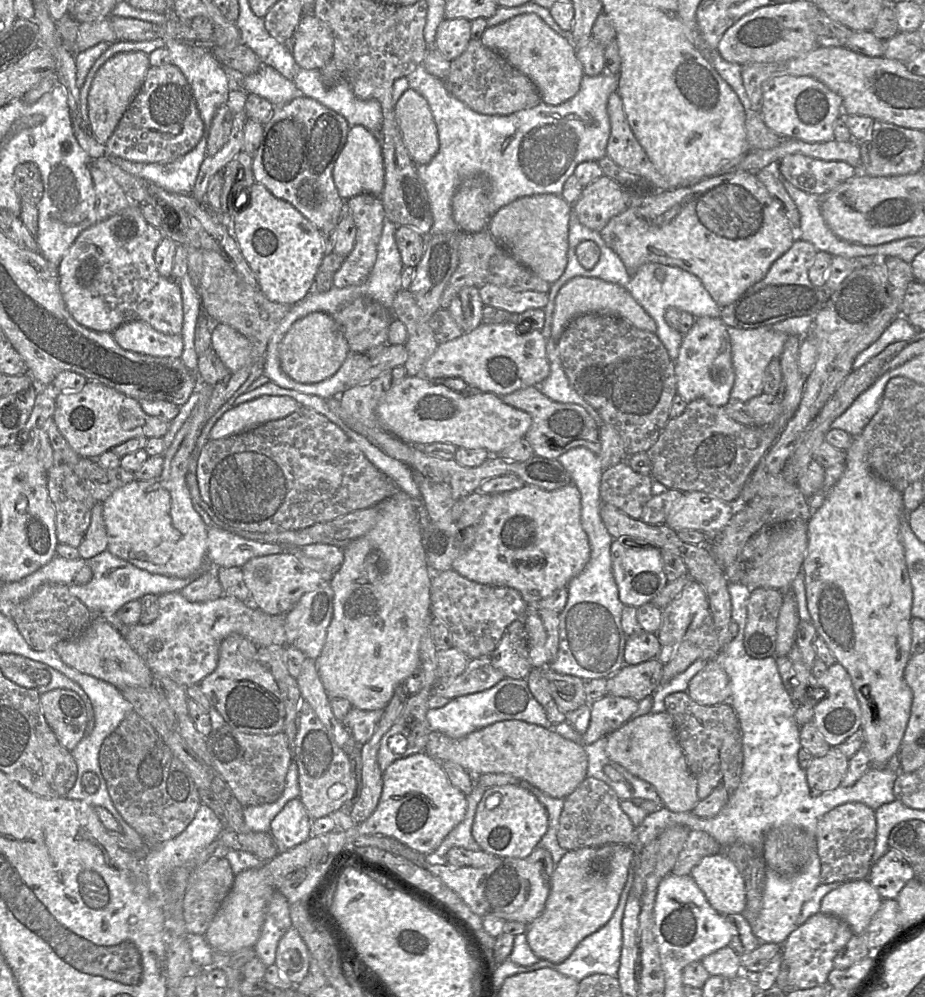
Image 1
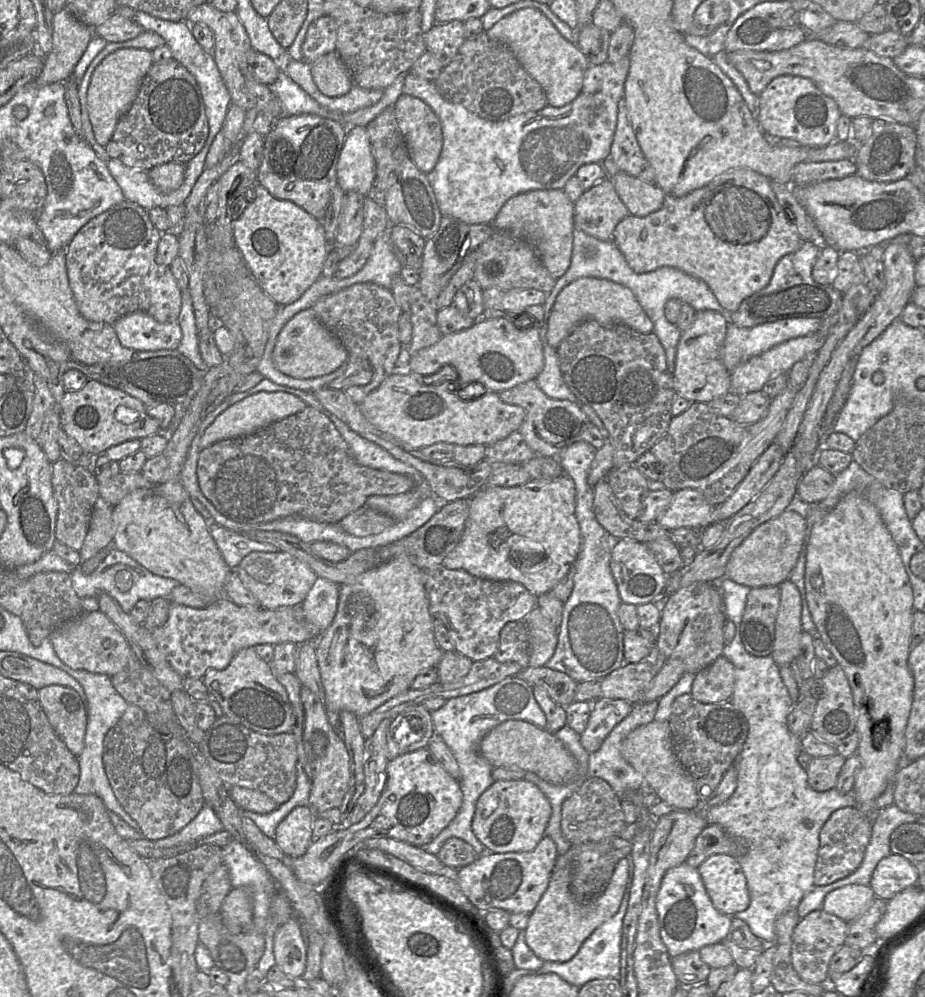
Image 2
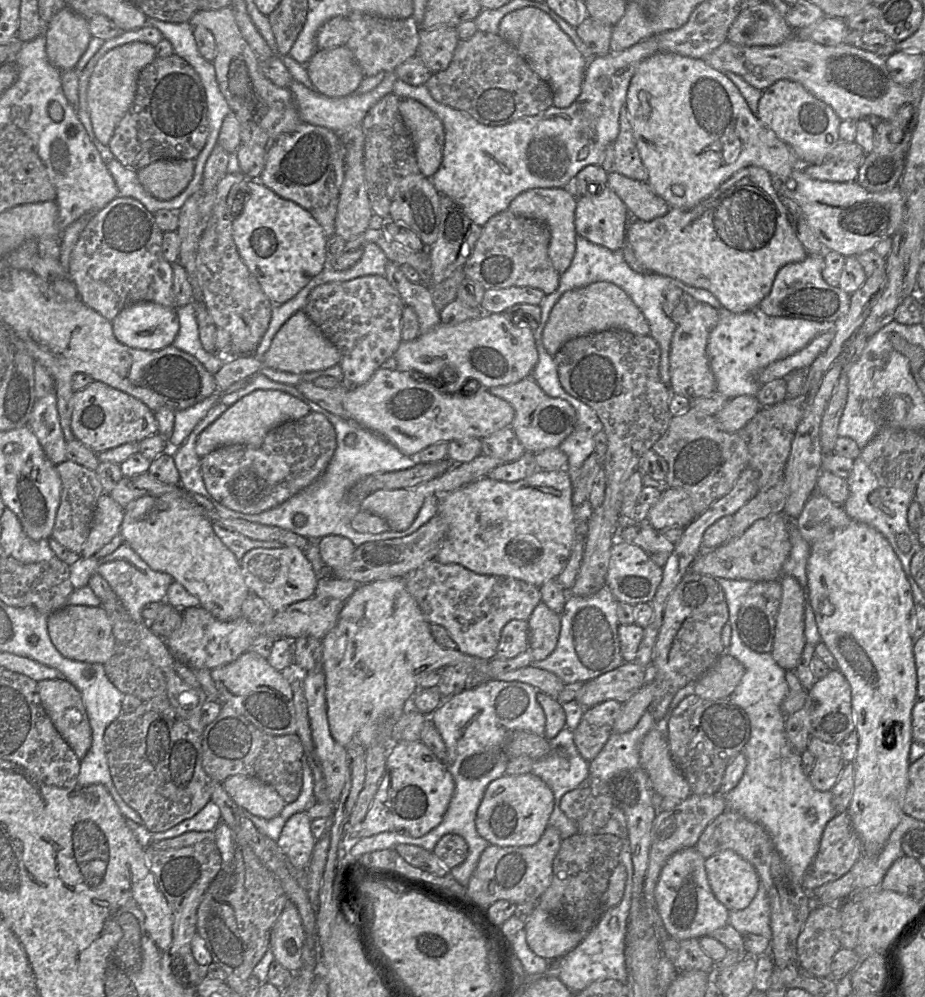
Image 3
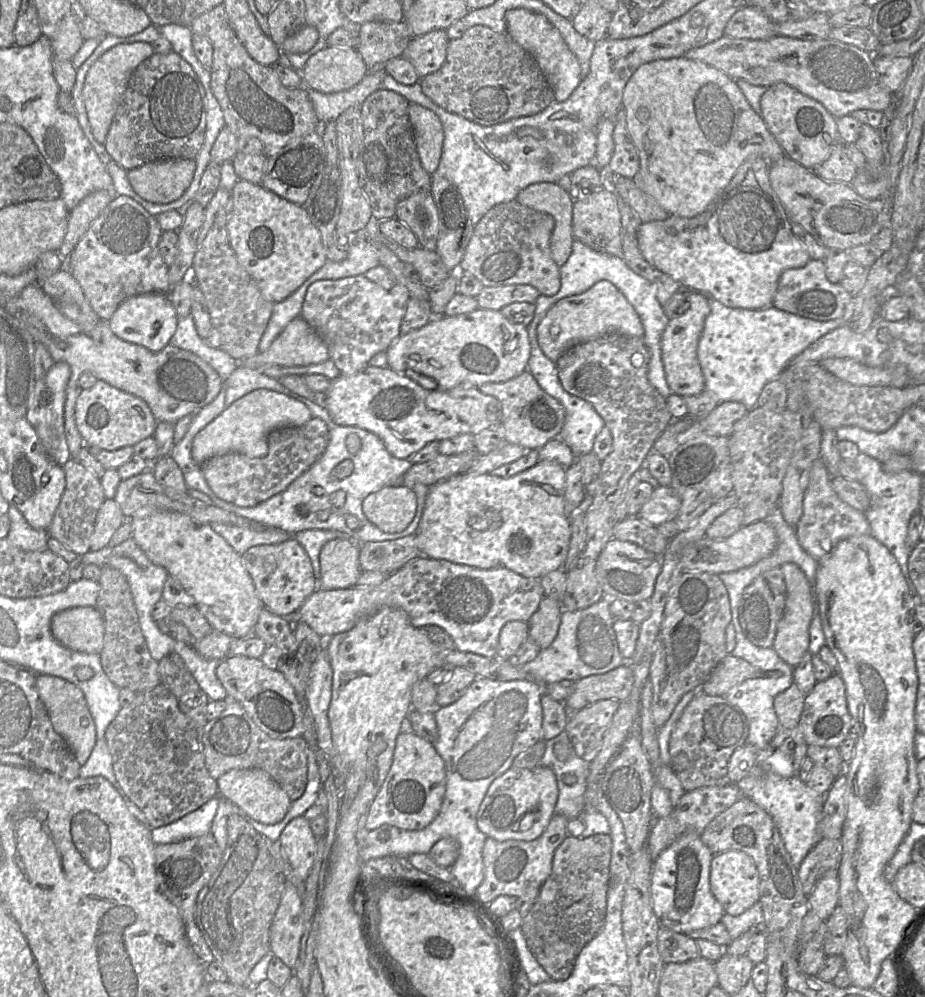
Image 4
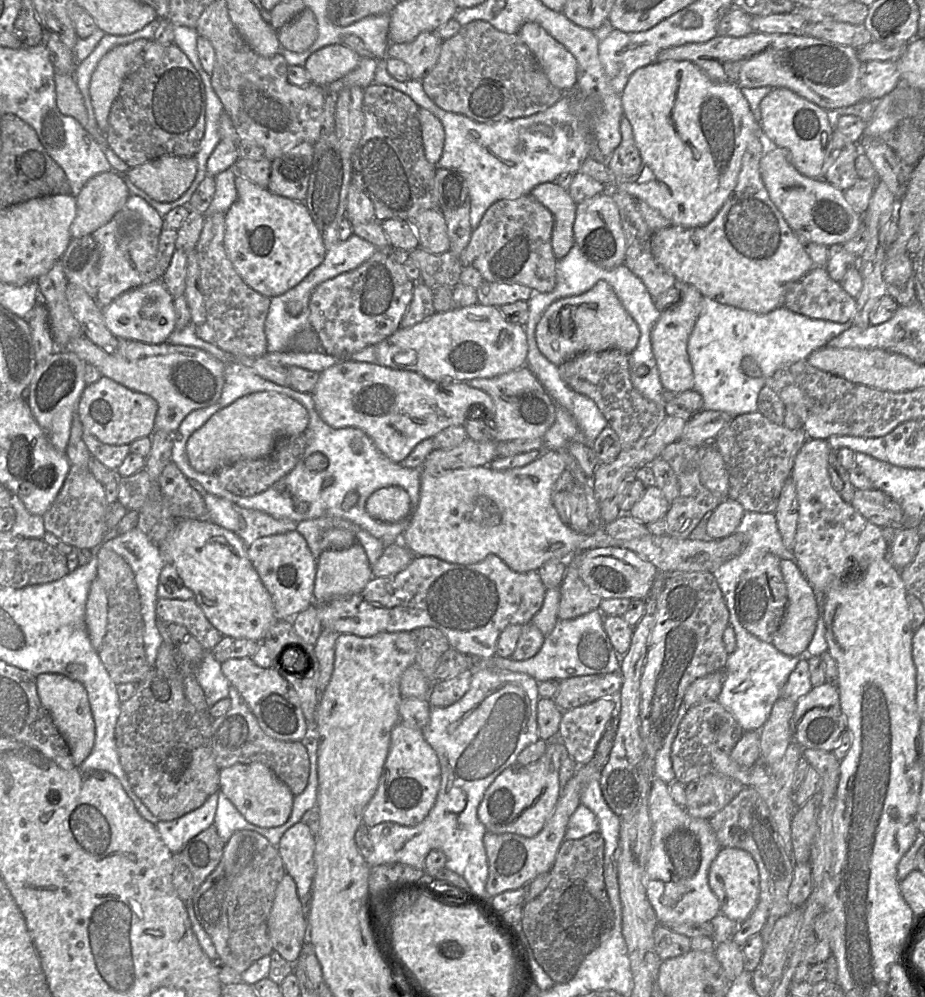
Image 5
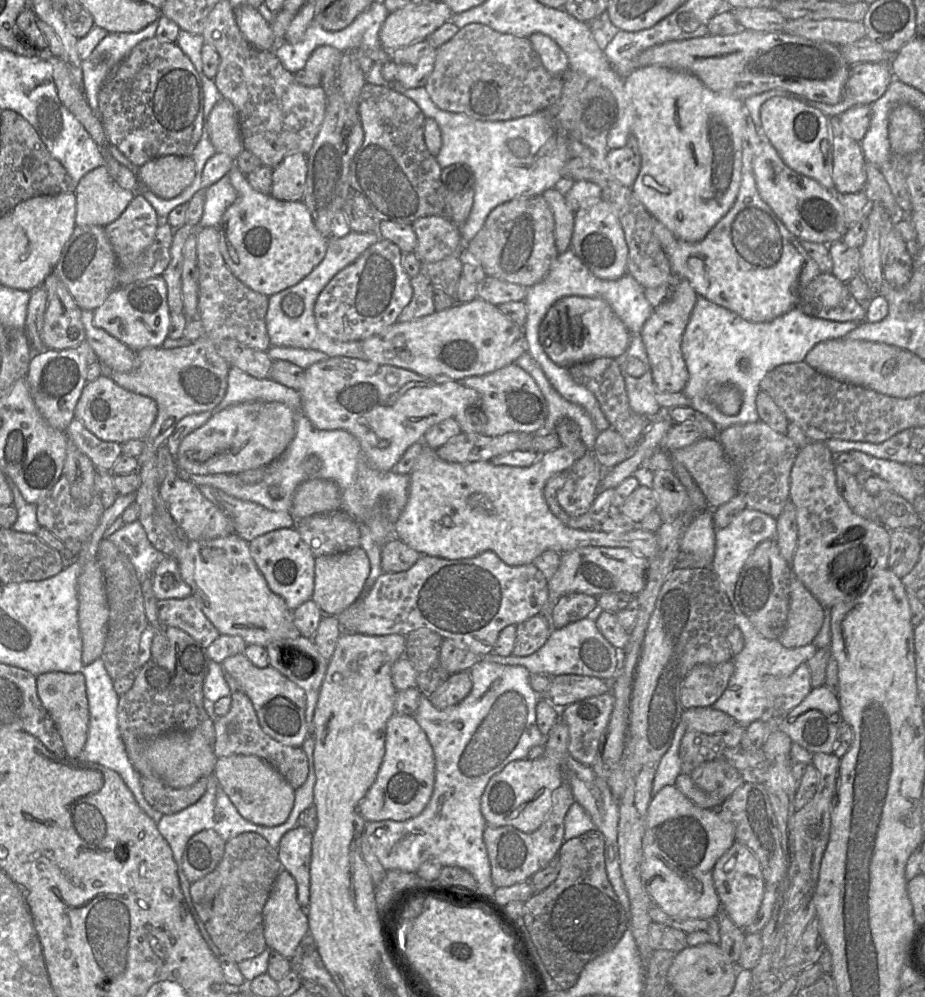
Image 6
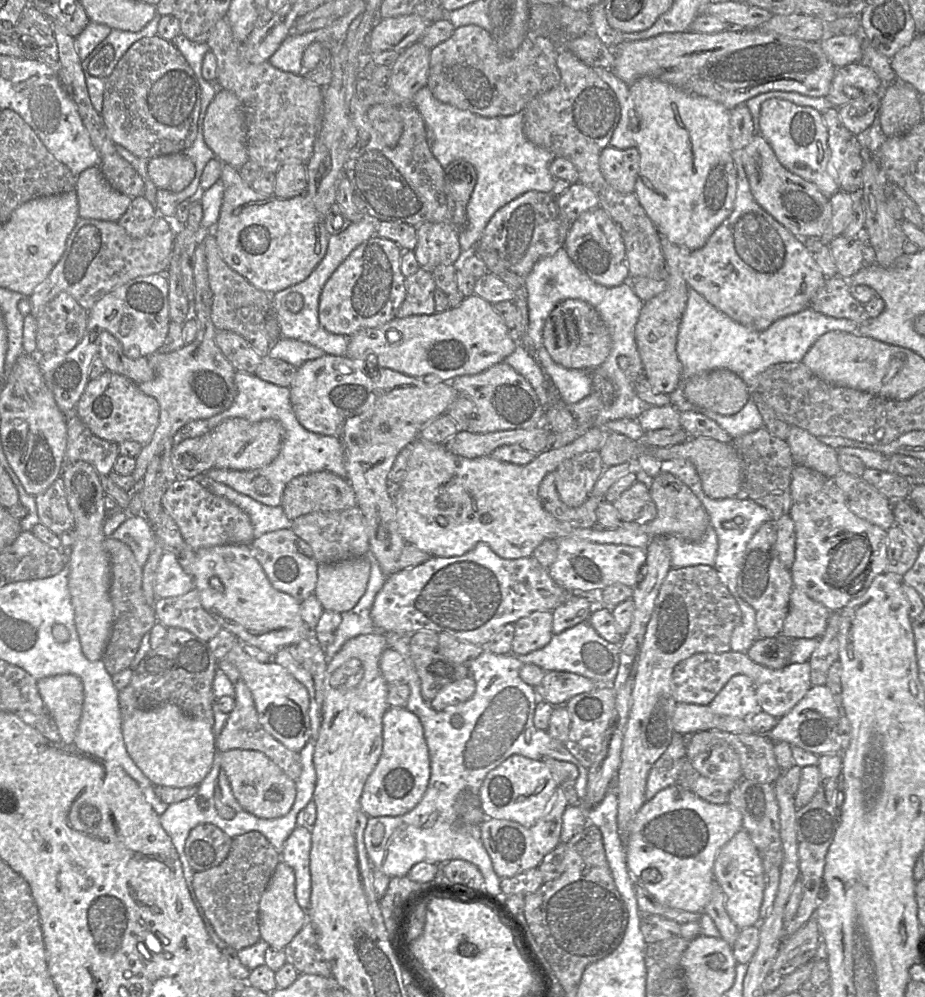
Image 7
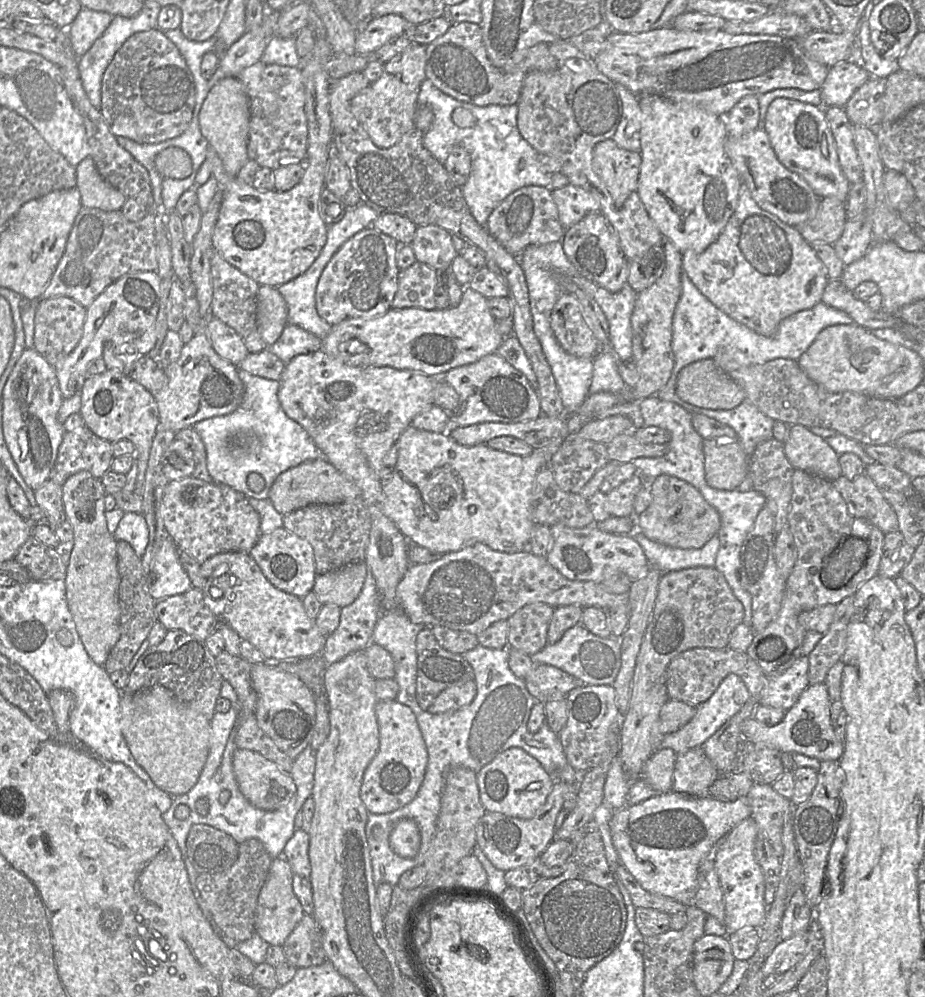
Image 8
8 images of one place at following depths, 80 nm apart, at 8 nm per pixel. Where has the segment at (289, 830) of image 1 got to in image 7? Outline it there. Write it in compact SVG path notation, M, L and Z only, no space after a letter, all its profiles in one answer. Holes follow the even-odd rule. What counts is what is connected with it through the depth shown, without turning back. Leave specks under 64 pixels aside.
M297 826L286 839L280 853L280 860L294 871L296 900L306 912L311 900L310 851L311 831Z

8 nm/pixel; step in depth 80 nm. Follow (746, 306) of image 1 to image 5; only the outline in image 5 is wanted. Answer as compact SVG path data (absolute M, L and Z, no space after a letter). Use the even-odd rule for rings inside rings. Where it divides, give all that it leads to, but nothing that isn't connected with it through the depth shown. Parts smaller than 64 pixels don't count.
M814 266L800 280L788 285L783 306L809 318L843 324L852 321L856 311L856 299L829 276L825 267Z

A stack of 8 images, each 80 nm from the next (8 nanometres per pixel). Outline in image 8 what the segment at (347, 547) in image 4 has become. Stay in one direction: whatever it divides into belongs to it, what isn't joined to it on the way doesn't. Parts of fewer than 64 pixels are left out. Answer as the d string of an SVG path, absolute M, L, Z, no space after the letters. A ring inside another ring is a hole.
M359 561L318 574L313 591L322 604L335 604L340 608L348 606L360 594L367 569L365 561Z

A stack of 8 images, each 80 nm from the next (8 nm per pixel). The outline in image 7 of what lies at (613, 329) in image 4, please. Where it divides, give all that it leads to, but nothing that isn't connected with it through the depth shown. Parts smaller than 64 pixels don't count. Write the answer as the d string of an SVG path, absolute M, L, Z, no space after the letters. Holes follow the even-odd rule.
M566 299L550 312L543 327L542 341L556 363L587 371L593 371L603 363L611 348L609 331L595 308L578 299Z

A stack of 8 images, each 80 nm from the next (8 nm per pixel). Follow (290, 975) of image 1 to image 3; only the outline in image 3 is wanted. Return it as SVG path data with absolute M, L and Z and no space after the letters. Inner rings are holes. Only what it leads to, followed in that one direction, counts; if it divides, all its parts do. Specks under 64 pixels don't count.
M288 900L270 933L275 960L289 971L299 971L304 942L305 932L298 909Z

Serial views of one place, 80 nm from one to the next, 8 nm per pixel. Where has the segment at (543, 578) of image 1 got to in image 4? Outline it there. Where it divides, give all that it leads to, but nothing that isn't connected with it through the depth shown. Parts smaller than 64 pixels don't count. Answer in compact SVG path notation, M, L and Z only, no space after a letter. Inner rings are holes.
M553 461L537 464L512 477L502 478L491 473L459 474L429 487L418 528L414 533L422 556L479 569L503 566L523 577L541 579L563 567L570 546L570 518L565 513L564 493L566 469Z

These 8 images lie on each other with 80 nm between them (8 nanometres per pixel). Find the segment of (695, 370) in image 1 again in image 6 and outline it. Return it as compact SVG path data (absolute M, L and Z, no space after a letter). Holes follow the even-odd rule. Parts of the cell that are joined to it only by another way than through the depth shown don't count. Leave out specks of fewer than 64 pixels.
M681 278L670 299L653 309L643 325L641 336L652 370L655 386L662 392L681 392L689 379L681 343L698 294L686 279Z

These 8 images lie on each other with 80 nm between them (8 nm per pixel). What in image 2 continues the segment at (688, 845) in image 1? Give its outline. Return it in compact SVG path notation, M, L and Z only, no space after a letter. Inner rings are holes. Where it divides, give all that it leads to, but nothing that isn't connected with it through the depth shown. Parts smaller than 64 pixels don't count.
M708 824L697 836L686 863L698 868L708 857L714 854L728 854L734 858L748 853L749 843L741 837L729 835L718 824Z

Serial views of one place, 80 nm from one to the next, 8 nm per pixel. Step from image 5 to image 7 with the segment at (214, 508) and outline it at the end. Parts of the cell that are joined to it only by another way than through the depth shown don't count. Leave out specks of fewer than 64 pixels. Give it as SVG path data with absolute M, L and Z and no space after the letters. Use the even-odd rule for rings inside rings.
M206 473L197 475L193 479L212 494L229 500L246 512L251 520L255 538L268 532L291 527L292 520L286 516L281 506L264 505L249 496L214 481Z

